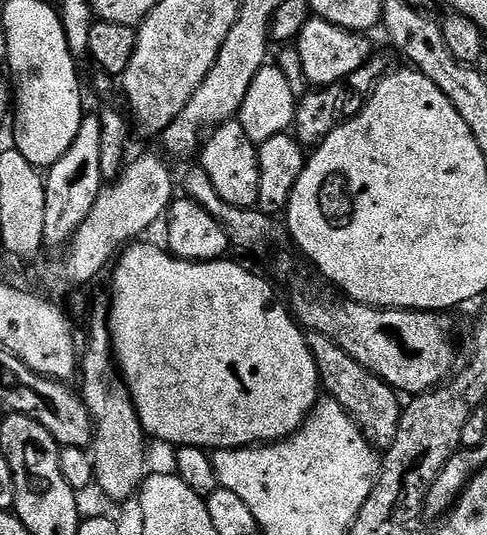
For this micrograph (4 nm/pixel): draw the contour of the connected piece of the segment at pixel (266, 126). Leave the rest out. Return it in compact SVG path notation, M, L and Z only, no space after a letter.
M297 53L291 54L289 61L281 65L281 70L274 63L268 63L257 71L253 83L249 87L249 95L245 95L245 103L240 107L237 120L249 135L249 139L262 143L273 139L273 135L287 133L295 123L295 106L297 101L310 92L311 84L301 67L301 59Z

